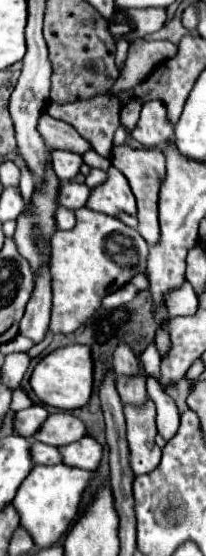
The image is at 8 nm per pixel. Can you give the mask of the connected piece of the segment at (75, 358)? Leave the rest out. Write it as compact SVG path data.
M69 345L55 349L53 353L45 355L33 369L33 375L29 379L31 389L35 395L51 407L57 409L77 409L83 407L91 397L93 387L93 361L91 351L85 345Z

